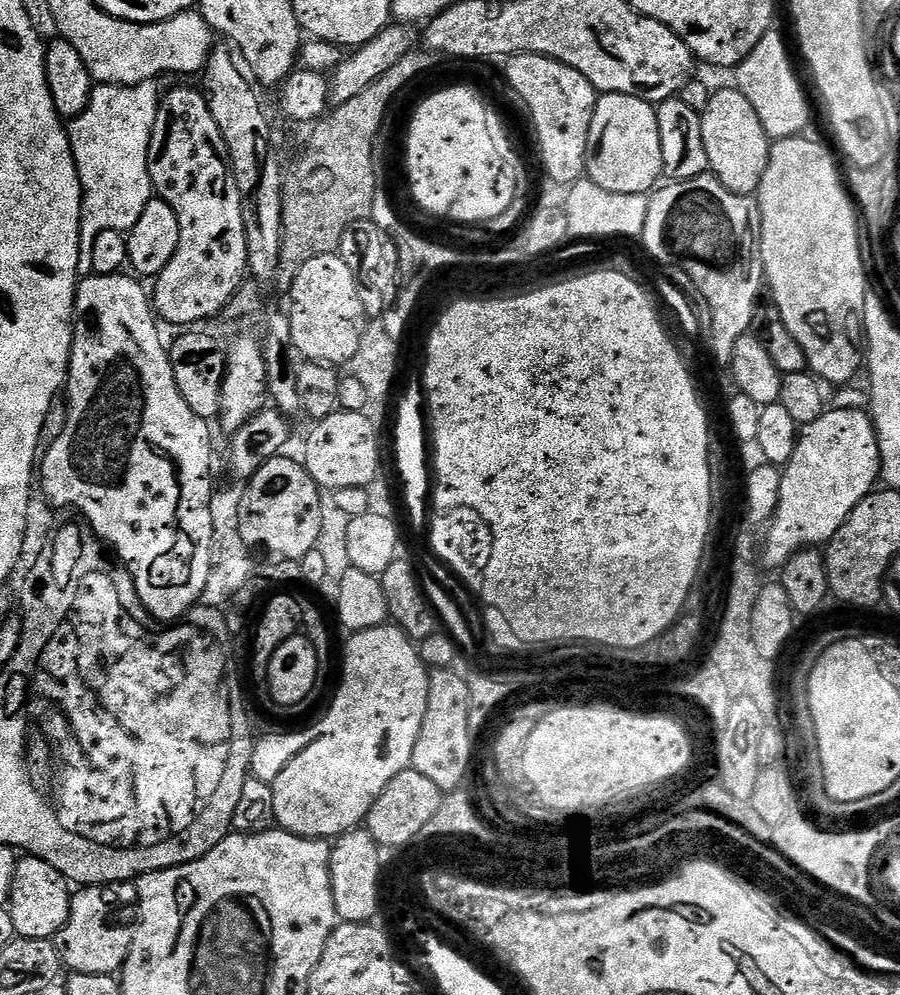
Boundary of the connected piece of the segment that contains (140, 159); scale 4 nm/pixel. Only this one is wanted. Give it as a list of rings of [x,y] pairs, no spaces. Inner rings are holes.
[[[154,80],[133,88],[96,84],[85,112],[67,125],[80,189],[84,191],[80,203],[81,253],[94,250],[94,238],[102,230],[131,232],[148,201],[153,199],[148,151],[162,99],[160,86]]]

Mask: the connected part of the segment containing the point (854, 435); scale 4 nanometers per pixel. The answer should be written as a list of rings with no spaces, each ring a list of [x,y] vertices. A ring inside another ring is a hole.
[[[825,410],[818,422],[803,425],[794,458],[783,465],[778,506],[767,525],[768,533],[762,536],[763,567],[783,569],[794,554],[805,548],[827,545],[846,518],[850,518],[854,506],[870,495],[880,479],[876,427],[867,411]]]

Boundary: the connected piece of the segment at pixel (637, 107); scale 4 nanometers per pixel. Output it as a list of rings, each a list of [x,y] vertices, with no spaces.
[[[603,93],[597,99],[588,135],[587,179],[610,194],[643,196],[661,183],[663,175],[662,142],[658,138],[655,107],[630,94]]]

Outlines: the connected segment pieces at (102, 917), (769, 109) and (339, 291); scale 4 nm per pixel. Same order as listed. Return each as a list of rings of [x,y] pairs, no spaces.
[[[84,886],[77,892],[80,893],[72,896],[72,905],[64,929],[54,938],[61,965],[65,969],[72,968],[68,970],[73,973],[107,976],[119,973],[128,960],[133,929],[123,928],[120,924],[111,924],[108,921],[108,904],[100,897],[99,887]]]
[[[769,29],[734,72],[735,87],[749,99],[769,139],[775,141],[801,135],[810,120],[808,104],[794,74],[784,40],[777,30]]]
[[[339,254],[310,258],[310,262],[306,262],[294,278],[290,299],[292,305],[286,309],[286,315],[295,351],[305,361],[316,364],[351,365],[370,323],[370,317],[362,306],[362,298],[358,295],[354,270],[342,262]]]

